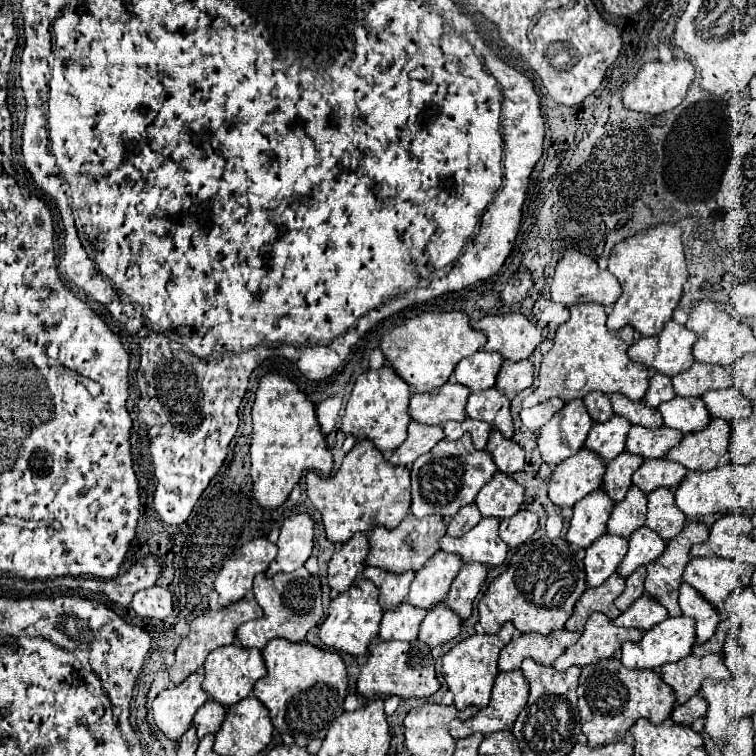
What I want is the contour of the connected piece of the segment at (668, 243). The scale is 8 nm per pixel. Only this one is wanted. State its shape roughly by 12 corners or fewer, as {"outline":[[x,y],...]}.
{"outline":[[680,227],[614,245],[608,329],[656,337],[688,281]]}

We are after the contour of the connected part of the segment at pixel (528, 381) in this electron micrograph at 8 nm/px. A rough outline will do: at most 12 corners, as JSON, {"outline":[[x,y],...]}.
{"outline":[[504,361],[496,385],[514,397],[534,381],[532,363]]}

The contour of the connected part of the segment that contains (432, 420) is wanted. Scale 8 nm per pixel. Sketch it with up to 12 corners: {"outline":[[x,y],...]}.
{"outline":[[458,383],[412,395],[410,417],[424,425],[466,419],[470,391]]}

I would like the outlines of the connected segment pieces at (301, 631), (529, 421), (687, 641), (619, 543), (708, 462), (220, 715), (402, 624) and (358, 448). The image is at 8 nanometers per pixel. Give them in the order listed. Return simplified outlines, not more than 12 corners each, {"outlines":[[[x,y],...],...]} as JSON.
{"outlines":[[[304,567],[254,579],[262,617],[236,641],[302,643],[322,619],[320,581]],[[562,399],[538,403],[520,411],[522,425],[538,433],[558,409]],[[668,617],[622,645],[626,669],[658,669],[690,655],[694,619]],[[610,533],[586,549],[586,585],[602,585],[626,555]],[[712,419],[666,457],[690,471],[716,469],[730,425]],[[208,699],[194,717],[202,739],[218,733],[226,709]],[[402,603],[380,621],[382,641],[414,641],[424,609]],[[358,441],[334,477],[306,475],[326,539],[410,509],[410,473]]]}

